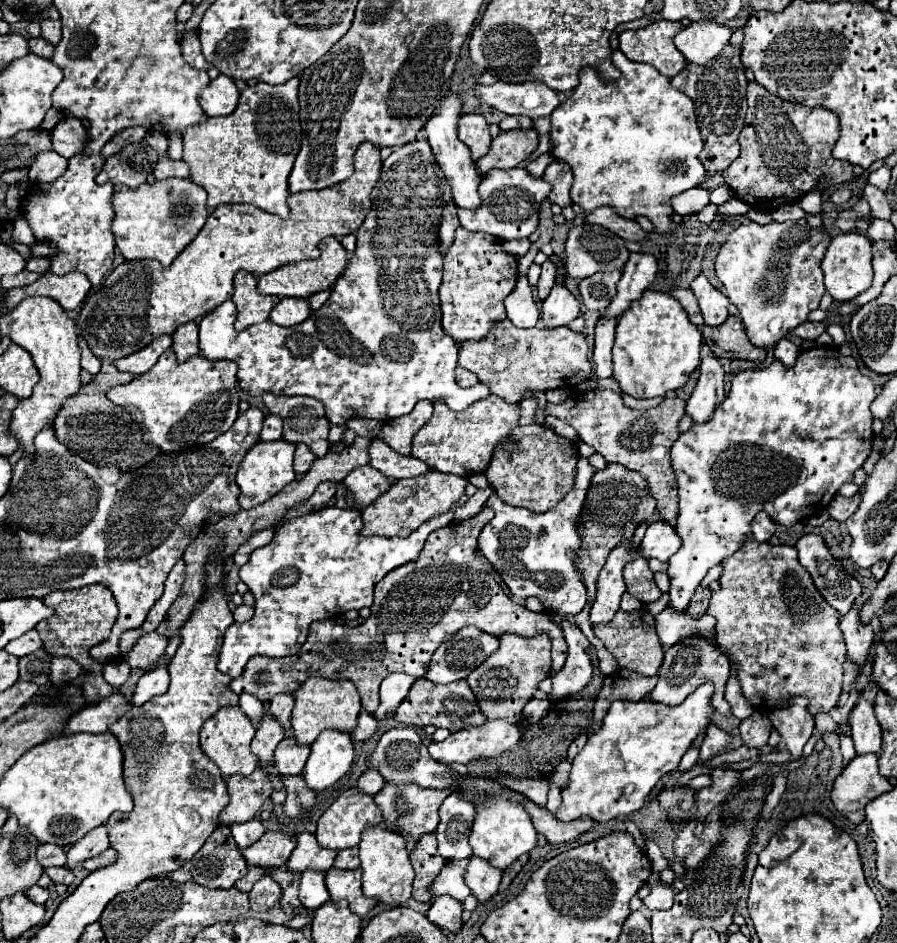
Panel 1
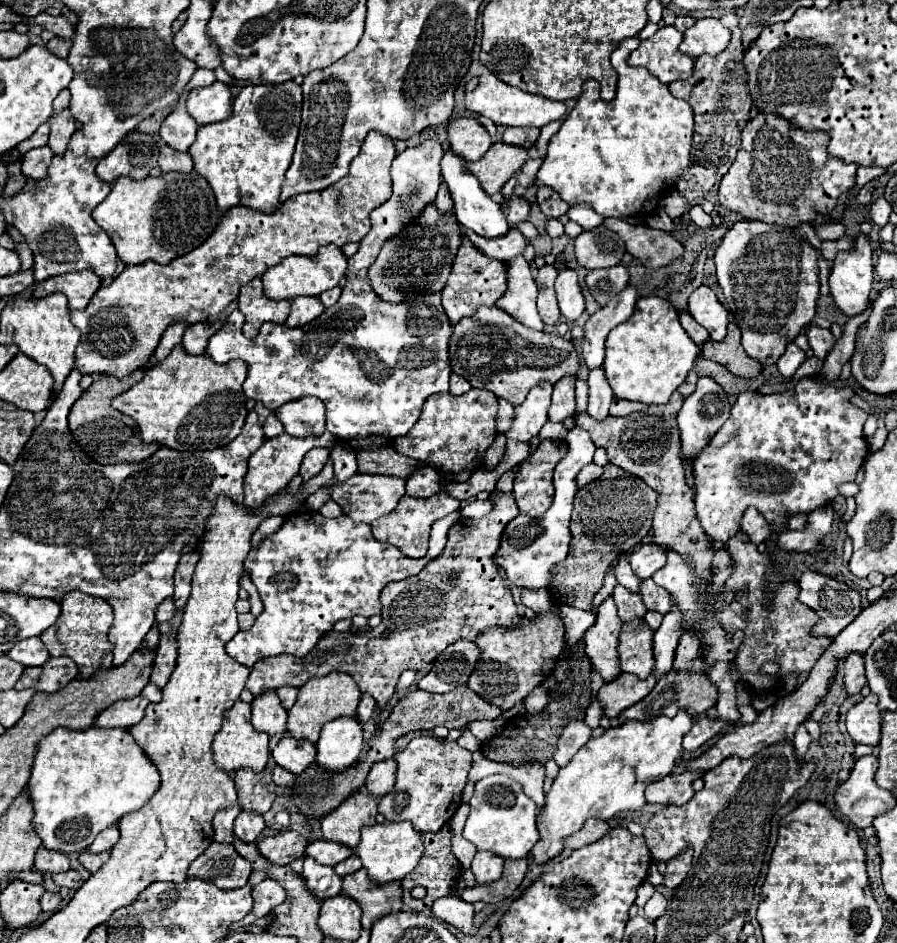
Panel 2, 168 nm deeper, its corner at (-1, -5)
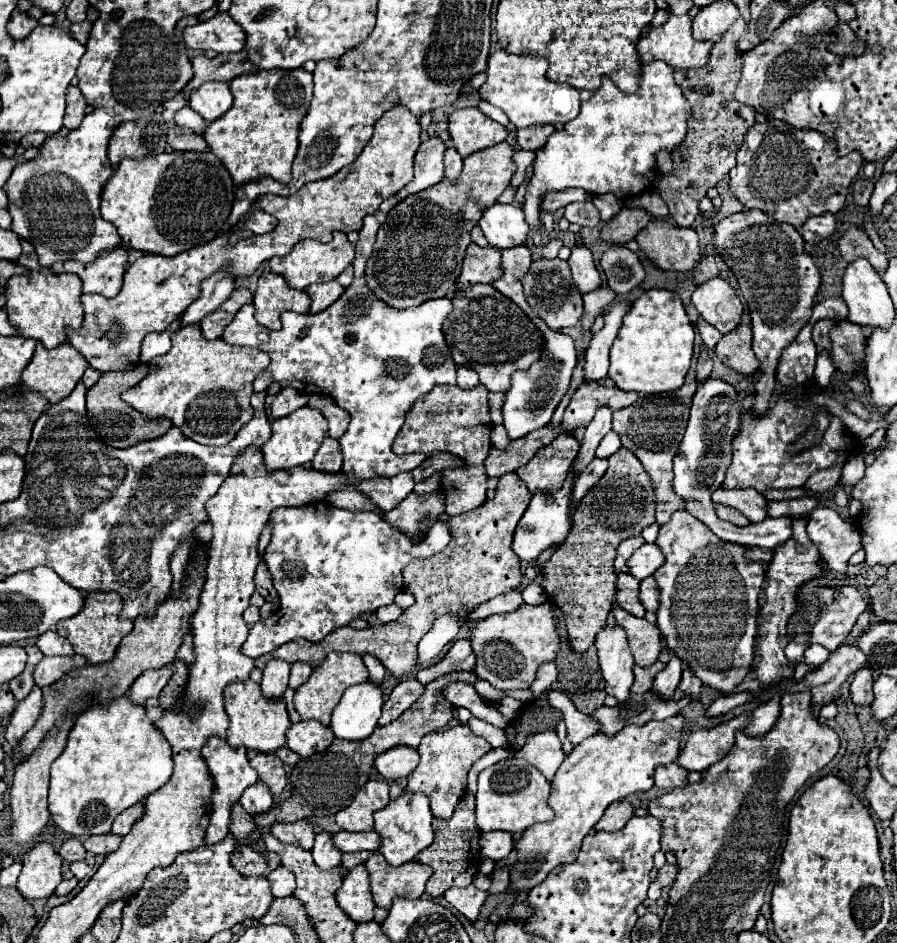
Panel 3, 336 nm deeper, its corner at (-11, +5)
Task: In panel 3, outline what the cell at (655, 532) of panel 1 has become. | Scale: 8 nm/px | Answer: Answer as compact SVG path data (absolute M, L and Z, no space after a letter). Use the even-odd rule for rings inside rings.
M644 544L642 548L638 548L630 560L628 560L628 566L630 566L630 574L638 580L644 580L648 576L652 576L664 562L664 554L662 550L656 546L656 544Z

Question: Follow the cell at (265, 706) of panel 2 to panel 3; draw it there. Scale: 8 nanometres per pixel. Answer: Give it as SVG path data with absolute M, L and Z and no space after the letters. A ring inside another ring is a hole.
M270 660L264 668L264 676L260 682L262 694L268 700L282 700L284 692L288 688L288 674L290 674L290 664L284 660Z

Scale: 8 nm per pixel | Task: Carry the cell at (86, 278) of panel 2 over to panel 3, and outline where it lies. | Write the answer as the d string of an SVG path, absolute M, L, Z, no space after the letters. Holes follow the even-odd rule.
M118 246L114 250L104 252L96 262L82 264L82 262L56 262L52 272L64 274L74 272L84 282L86 294L102 294L106 298L114 298L122 288L122 276L128 264L128 250Z

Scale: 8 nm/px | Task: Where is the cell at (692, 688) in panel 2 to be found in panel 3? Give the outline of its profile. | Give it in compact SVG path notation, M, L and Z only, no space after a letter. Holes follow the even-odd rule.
M654 690L644 694L630 694L630 698L616 708L602 706L594 712L594 718L600 722L600 732L612 736L628 724L646 724L650 720L664 720L678 714L684 706L692 702L692 696L682 696L678 700L664 700Z

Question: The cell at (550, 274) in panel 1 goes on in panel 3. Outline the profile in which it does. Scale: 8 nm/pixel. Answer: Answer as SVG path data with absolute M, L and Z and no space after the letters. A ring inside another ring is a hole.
M540 258L540 260L536 260L530 268L530 272L524 278L524 292L526 292L528 302L534 308L534 312L548 326L552 326L552 330L562 330L566 326L574 326L582 318L582 312L584 312L582 296L580 296L580 292L576 290L574 282L572 282L568 262L564 262L560 258L552 258L552 260Z

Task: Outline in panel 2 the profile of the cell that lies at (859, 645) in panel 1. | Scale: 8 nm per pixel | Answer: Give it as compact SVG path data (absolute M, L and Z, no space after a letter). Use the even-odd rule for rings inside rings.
M848 656L844 664L844 686L846 686L848 696L860 694L864 684L866 684L866 678L864 678L862 656Z

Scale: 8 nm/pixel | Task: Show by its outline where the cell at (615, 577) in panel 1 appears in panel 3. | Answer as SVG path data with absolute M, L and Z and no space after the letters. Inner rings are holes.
M622 626L602 628L596 634L596 648L600 658L600 670L606 682L604 692L608 696L614 696L618 702L624 702L634 682L634 658Z

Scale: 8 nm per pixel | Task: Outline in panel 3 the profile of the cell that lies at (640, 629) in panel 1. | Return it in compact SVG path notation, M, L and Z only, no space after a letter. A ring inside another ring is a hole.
M618 606L614 608L614 618L628 634L636 664L644 668L648 664L654 664L658 660L658 654L662 652L662 638L660 630L656 630L656 624L650 624L646 618L636 618Z

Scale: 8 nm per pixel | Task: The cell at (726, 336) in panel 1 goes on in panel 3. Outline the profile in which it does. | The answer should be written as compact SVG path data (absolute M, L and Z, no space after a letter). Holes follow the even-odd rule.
M744 314L736 330L722 336L716 344L716 356L740 374L754 374L758 370L758 358L752 352L752 324L750 316Z

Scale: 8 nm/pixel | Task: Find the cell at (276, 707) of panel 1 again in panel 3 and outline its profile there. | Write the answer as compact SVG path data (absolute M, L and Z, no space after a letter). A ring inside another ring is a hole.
M304 662L292 664L292 670L290 670L290 688L298 690L310 678L310 672L312 672L310 664L304 664Z

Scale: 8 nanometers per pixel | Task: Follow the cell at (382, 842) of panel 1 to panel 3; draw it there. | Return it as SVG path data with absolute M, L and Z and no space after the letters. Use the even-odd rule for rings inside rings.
M404 792L400 798L392 800L386 808L378 810L374 814L374 832L380 836L380 846L378 852L386 858L388 864L400 866L404 862L410 862L420 854L424 848L428 848L434 840L434 830L432 830L432 812L428 806L428 798L420 792L408 794Z

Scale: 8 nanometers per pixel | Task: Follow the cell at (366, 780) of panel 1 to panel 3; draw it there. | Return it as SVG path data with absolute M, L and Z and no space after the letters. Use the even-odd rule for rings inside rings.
M396 746L378 754L374 766L384 780L398 780L398 778L406 778L418 766L418 762L420 756L416 748Z

